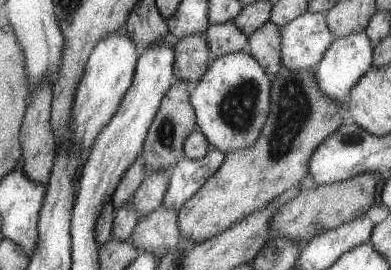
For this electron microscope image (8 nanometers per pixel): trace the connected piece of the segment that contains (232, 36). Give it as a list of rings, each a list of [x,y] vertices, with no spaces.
[[[233,22],[209,24],[205,36],[207,36],[212,58],[220,58],[225,54],[242,52],[248,40],[248,37]]]

